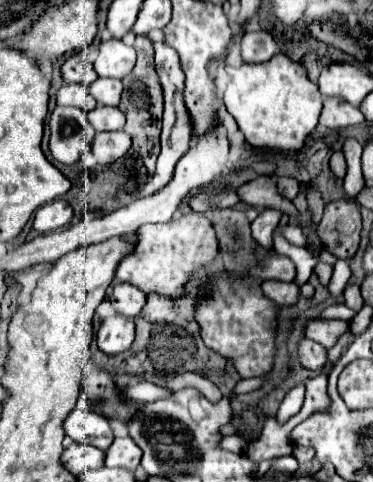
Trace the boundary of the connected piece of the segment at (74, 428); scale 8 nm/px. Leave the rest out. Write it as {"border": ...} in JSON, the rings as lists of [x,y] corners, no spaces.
{"border":[[[74,408],[62,426],[66,436],[70,436],[74,442],[90,444],[100,450],[106,450],[114,440],[108,418],[104,414]]]}

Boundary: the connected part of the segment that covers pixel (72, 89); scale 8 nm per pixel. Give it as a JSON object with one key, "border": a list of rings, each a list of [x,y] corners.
{"border":[[[64,84],[58,90],[58,104],[60,106],[78,106],[84,112],[92,112],[96,108],[96,100],[88,92],[88,86],[82,86],[82,84]]]}

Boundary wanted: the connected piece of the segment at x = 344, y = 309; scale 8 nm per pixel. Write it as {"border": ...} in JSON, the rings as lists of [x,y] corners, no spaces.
{"border":[[[346,304],[330,306],[326,312],[322,312],[322,318],[340,318],[340,320],[352,320],[356,316],[356,310],[350,310]]]}

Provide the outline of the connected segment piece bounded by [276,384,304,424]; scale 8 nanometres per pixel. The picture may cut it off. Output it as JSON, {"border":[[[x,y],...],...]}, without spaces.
{"border":[[[304,384],[296,386],[294,390],[290,390],[290,392],[286,394],[286,398],[284,398],[284,402],[280,404],[280,410],[278,410],[278,414],[276,414],[278,424],[288,422],[288,420],[300,410],[302,402],[304,402]]]}

